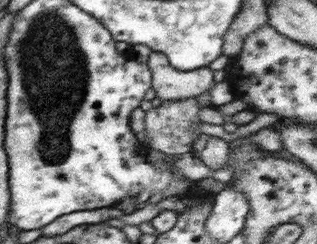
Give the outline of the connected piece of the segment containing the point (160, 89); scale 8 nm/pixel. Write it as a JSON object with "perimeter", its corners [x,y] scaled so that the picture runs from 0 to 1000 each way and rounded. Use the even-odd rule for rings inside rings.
{"perimeter":[[[479,213],[464,270],[476,287],[476,361],[511,418],[625,393],[659,369],[675,336],[675,299],[659,275],[562,287],[533,262],[514,217]]]}

